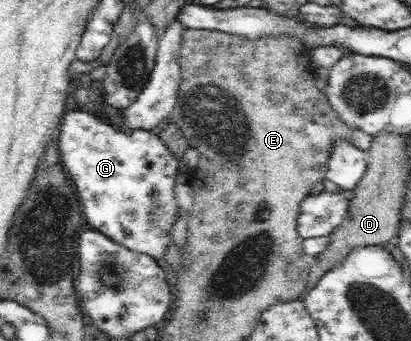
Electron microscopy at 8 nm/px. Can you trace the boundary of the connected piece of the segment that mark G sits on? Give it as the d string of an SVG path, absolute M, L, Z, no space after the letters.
M80 109L72 110L63 115L60 124L62 129L58 145L62 166L72 185L76 187L85 225L98 230L130 251L148 254L156 261L163 258L166 246L173 243L171 231L177 220L174 181L178 173L178 159L175 155L160 140L159 135L142 129L132 133L116 131L111 124L104 122L99 114Z

